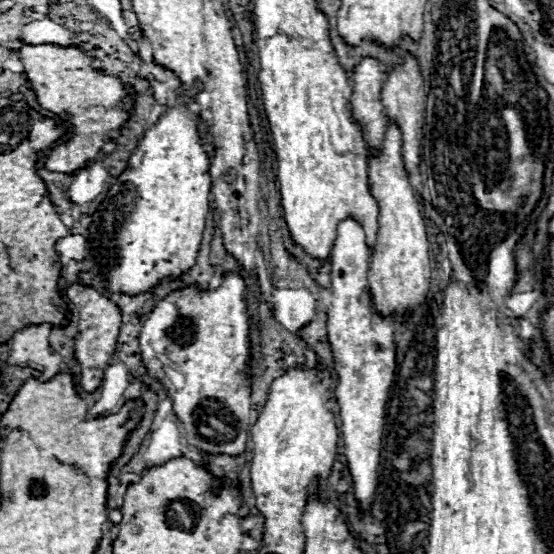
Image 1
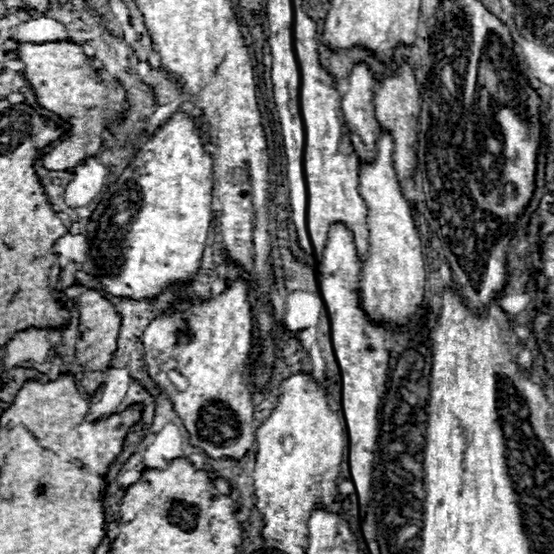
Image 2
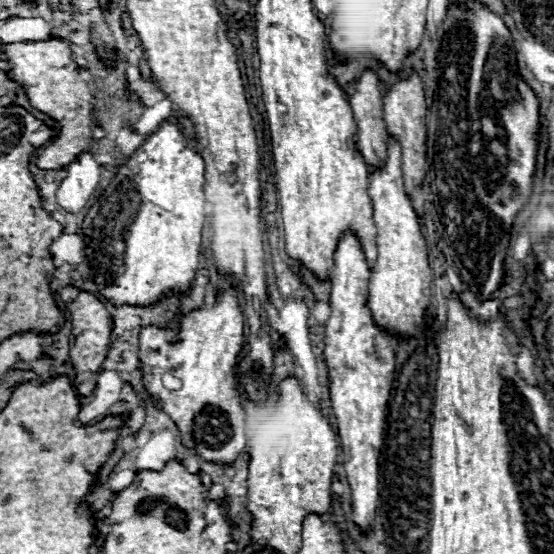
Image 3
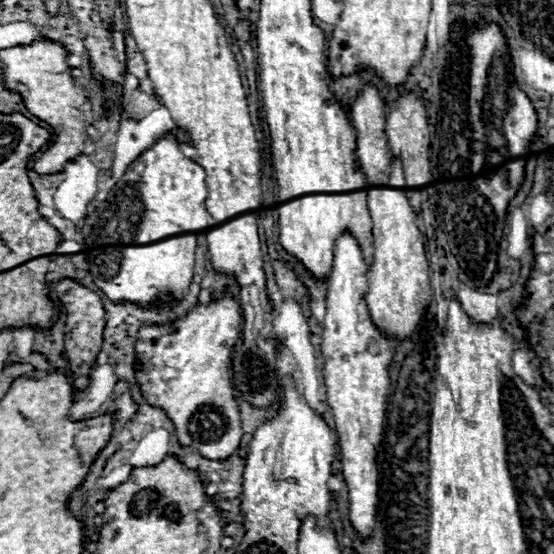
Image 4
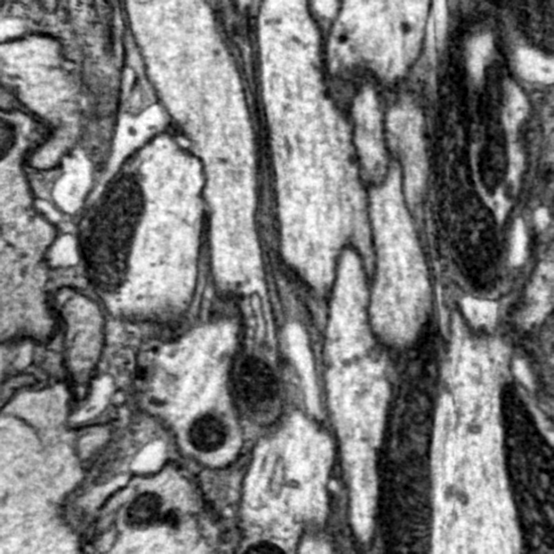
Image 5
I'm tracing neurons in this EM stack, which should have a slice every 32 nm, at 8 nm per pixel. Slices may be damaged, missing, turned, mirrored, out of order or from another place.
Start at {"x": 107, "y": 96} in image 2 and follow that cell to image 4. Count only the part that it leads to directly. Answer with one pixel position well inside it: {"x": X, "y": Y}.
{"x": 37, "y": 71}

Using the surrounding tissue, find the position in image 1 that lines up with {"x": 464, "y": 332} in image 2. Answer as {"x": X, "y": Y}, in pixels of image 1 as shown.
{"x": 468, "y": 332}

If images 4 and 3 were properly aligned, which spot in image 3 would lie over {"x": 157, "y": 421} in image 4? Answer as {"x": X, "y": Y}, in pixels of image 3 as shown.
{"x": 159, "y": 428}

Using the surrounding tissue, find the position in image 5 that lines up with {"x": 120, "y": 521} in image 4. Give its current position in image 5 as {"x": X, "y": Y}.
{"x": 121, "y": 526}

